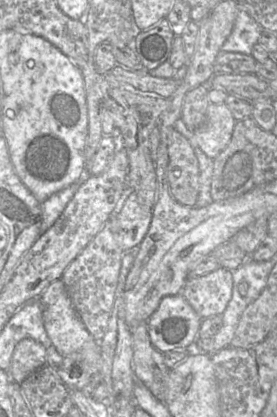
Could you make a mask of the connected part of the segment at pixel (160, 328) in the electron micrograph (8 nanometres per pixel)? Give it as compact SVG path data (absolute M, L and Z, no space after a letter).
M181 293L166 296L147 320L151 343L162 353L191 346L202 320Z

